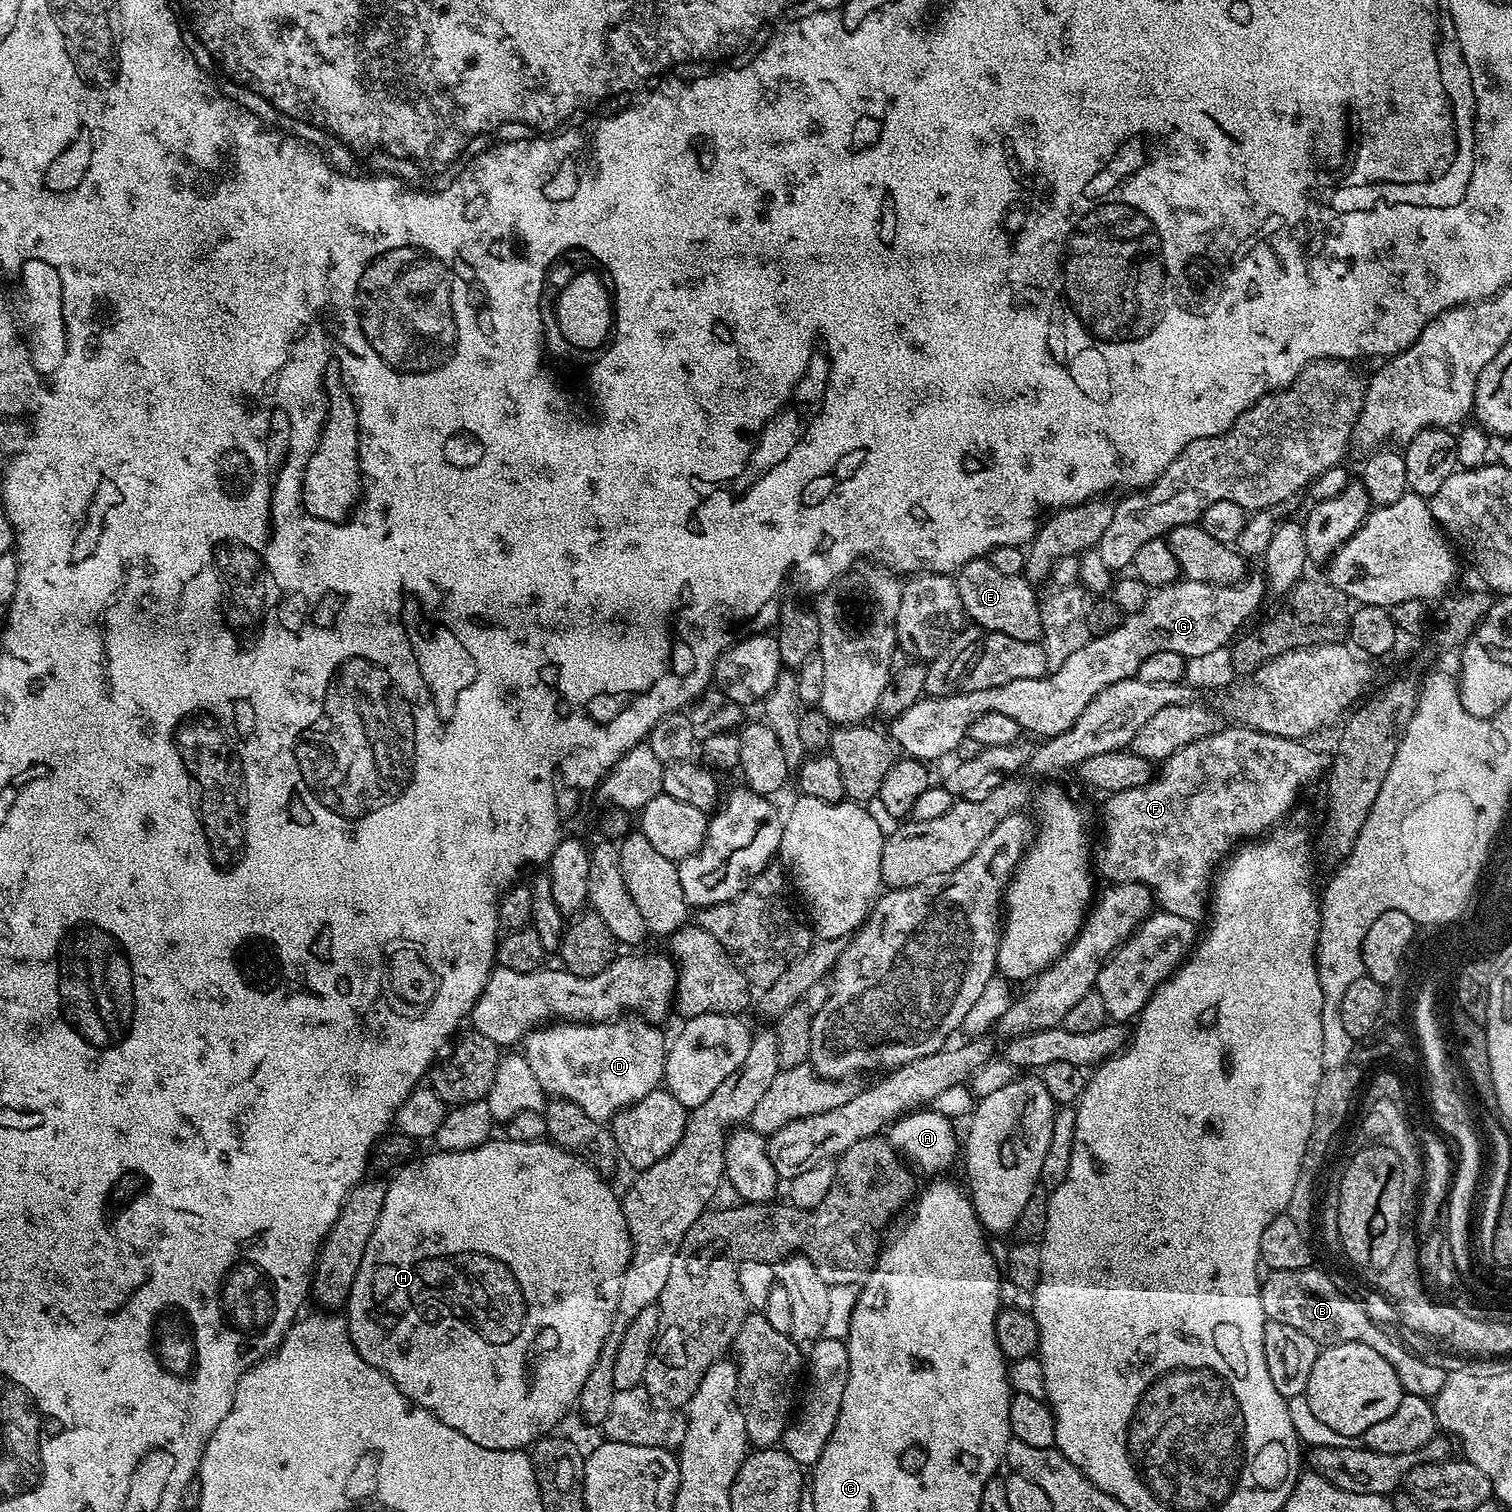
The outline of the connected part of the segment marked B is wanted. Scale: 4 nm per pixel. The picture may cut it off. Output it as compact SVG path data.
M1316 1266L1302 1270L1269 1271L1263 1277L1260 1286L1262 1310L1265 1317L1274 1322L1286 1322L1286 1326L1294 1326L1302 1330L1302 1334L1310 1334L1314 1342L1321 1346L1358 1342L1370 1346L1370 1350L1378 1350L1400 1379L1405 1393L1409 1396L1427 1396L1435 1398L1446 1386L1449 1369L1440 1364L1431 1364L1412 1352L1407 1352L1396 1340L1391 1340L1378 1325L1372 1321L1372 1316L1356 1300L1351 1300L1330 1277L1319 1272Z

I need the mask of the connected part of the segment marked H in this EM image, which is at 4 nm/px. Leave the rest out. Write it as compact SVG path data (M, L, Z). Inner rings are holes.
M493 1138L480 1148L461 1152L432 1150L429 1156L413 1159L387 1181L388 1189L374 1234L366 1246L358 1278L348 1295L346 1319L348 1333L362 1358L382 1370L402 1390L415 1407L430 1410L446 1426L466 1434L470 1442L490 1450L524 1450L549 1435L552 1428L580 1399L587 1375L595 1368L606 1334L618 1306L622 1278L632 1257L632 1239L626 1226L621 1197L607 1184L605 1177L573 1152L549 1142L512 1141Z

